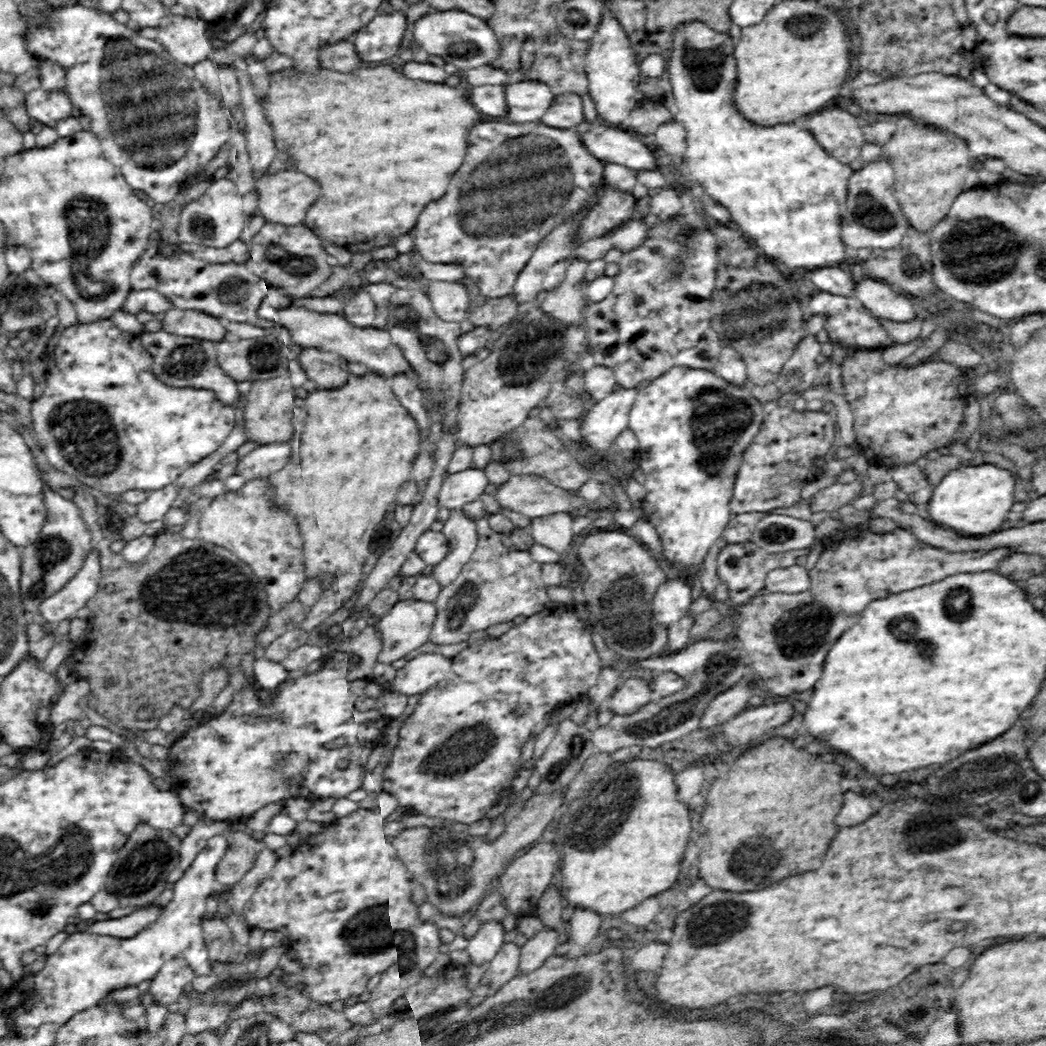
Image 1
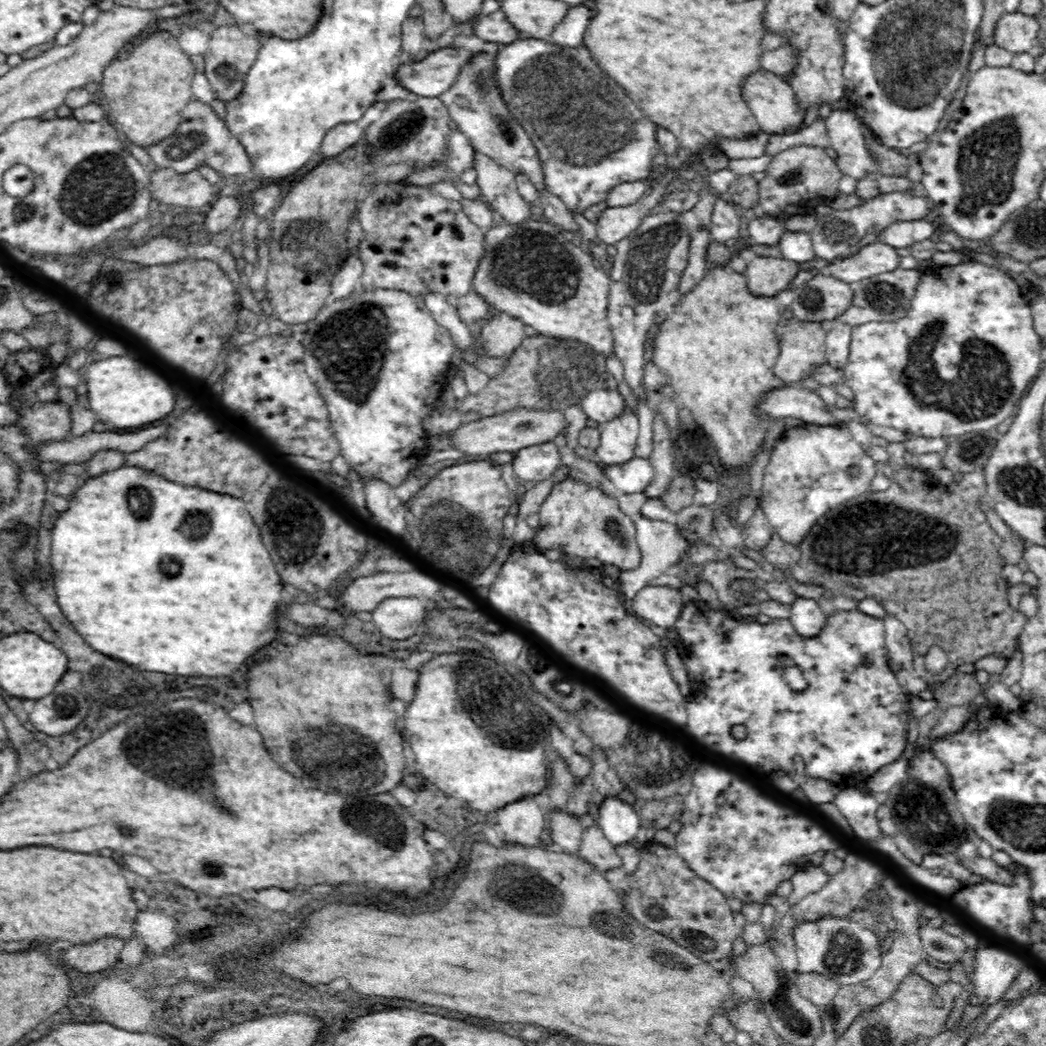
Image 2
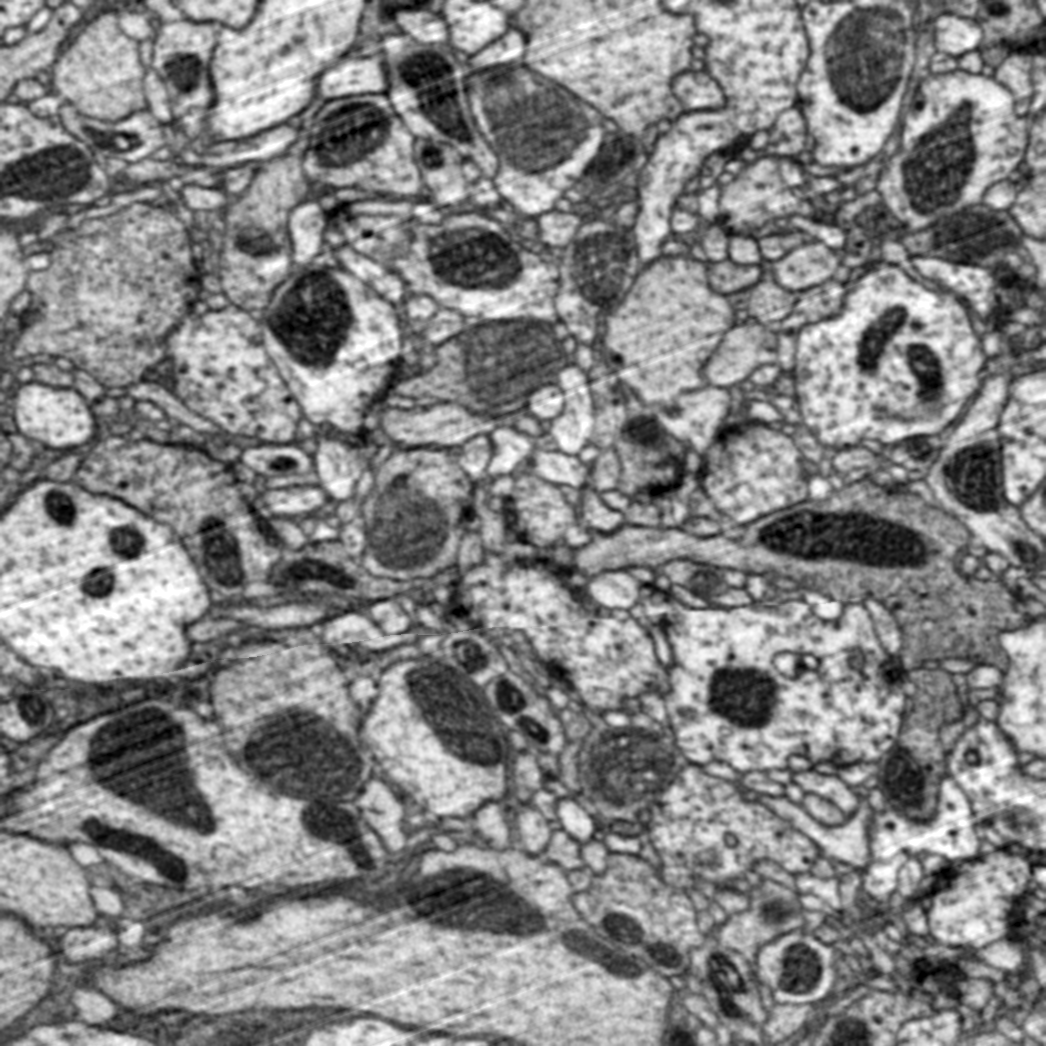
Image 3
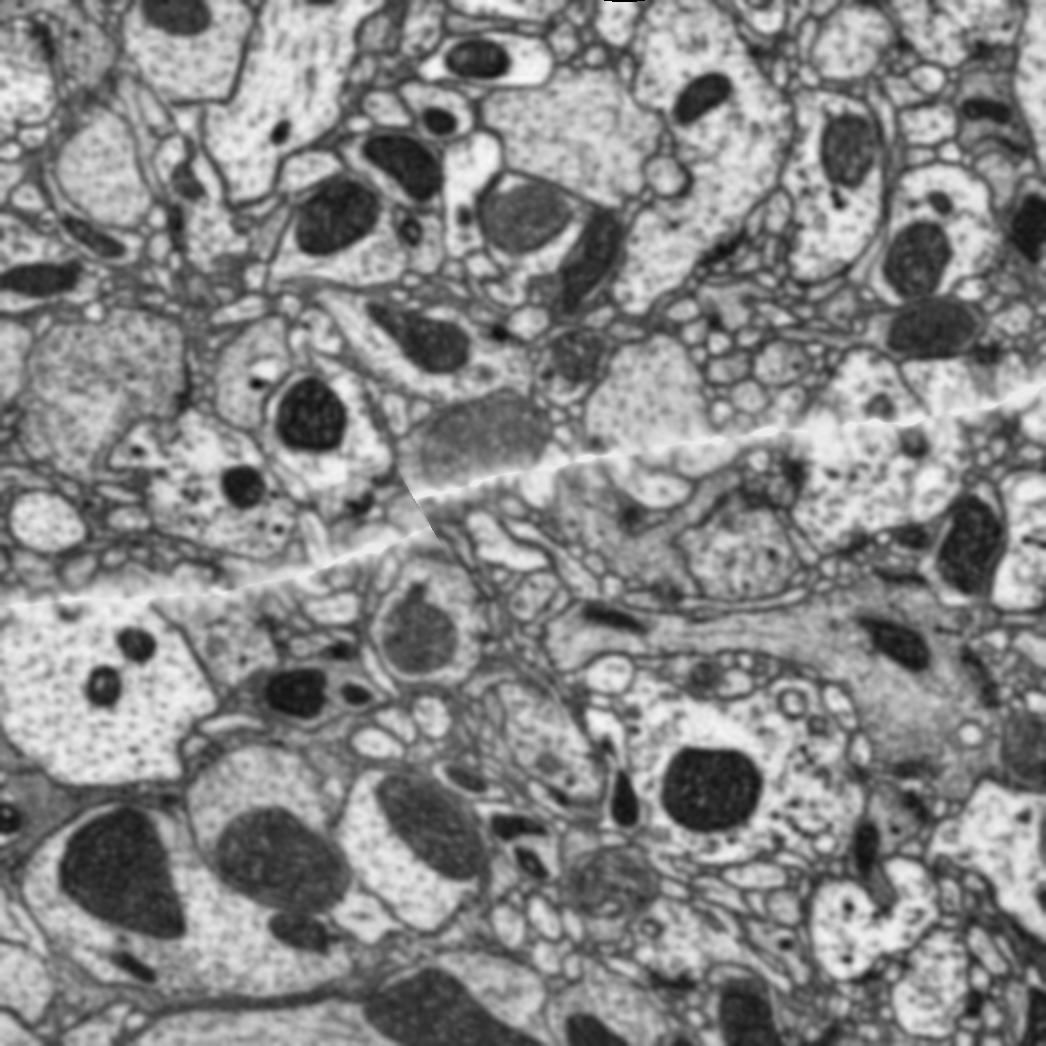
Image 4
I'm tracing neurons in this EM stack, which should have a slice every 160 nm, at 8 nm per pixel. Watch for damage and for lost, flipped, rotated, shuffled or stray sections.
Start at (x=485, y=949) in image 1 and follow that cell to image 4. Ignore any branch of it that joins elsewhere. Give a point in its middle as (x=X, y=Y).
(x=542, y=915)

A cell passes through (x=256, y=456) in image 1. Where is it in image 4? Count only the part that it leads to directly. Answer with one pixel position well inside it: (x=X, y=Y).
(x=656, y=492)

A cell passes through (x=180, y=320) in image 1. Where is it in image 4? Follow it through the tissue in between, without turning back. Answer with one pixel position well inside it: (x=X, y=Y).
(x=781, y=362)

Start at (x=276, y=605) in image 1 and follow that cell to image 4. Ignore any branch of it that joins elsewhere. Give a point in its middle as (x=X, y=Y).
(x=739, y=553)

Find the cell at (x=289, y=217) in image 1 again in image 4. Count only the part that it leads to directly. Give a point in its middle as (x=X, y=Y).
(x=664, y=173)

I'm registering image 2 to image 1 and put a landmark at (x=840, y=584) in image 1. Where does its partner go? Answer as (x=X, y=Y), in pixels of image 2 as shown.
(x=263, y=476)

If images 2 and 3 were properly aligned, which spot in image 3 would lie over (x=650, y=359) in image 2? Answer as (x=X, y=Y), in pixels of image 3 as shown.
(x=598, y=356)

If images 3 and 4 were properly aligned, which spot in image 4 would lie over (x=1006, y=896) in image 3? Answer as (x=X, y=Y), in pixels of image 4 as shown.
(x=959, y=990)

